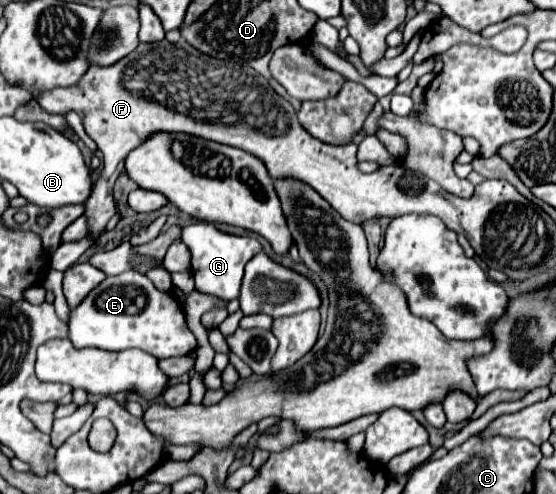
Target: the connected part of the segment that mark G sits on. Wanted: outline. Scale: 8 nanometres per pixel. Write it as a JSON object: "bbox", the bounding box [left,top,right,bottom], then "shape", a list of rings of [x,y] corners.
{"bbox":[181,223,261,301],"shape":[[[195,223],[195,225],[183,227],[181,239],[191,251],[191,273],[195,277],[195,289],[201,293],[217,295],[223,301],[237,299],[241,277],[243,277],[243,267],[253,255],[261,251],[261,243],[255,237],[247,237],[247,235],[235,237],[235,235],[221,233],[211,223]]]}

